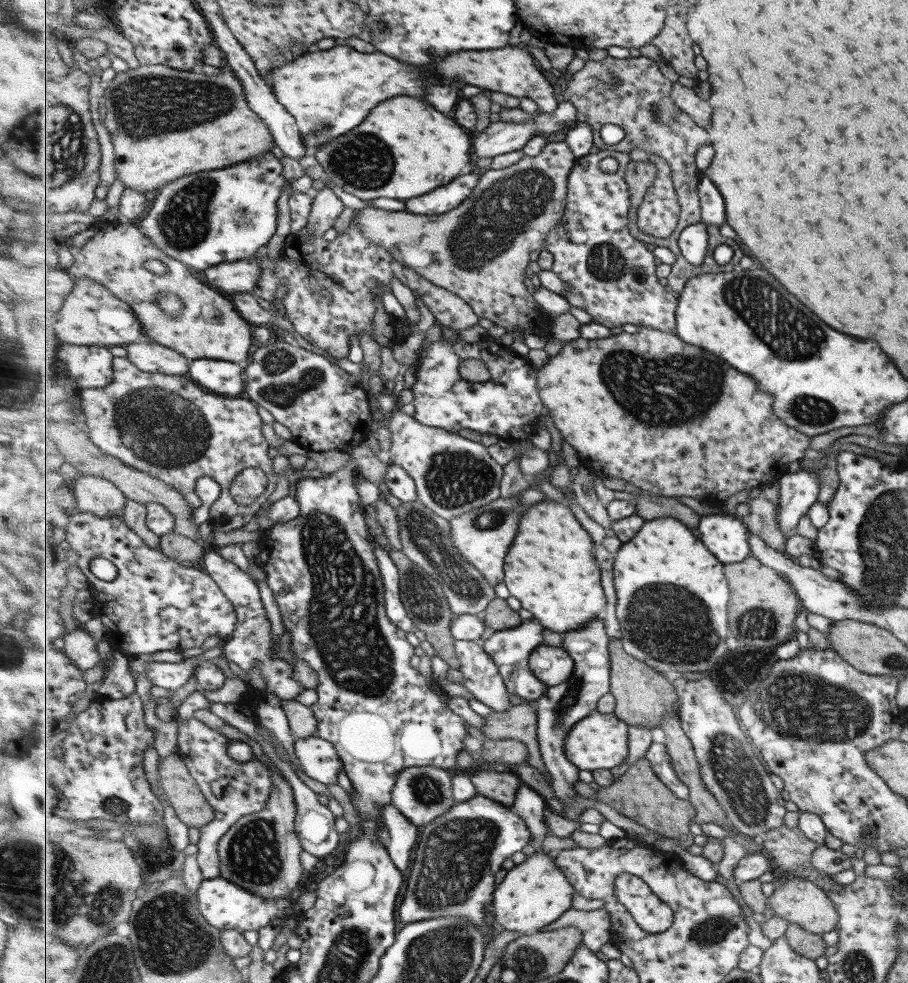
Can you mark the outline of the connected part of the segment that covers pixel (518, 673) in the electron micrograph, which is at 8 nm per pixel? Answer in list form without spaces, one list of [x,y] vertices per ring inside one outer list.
[[[533,616],[531,619],[524,620],[521,625],[515,628],[490,632],[482,642],[482,647],[498,665],[500,674],[503,676],[510,694],[520,696],[527,701],[538,701],[547,693],[548,689],[547,683],[541,681],[530,668],[531,654],[534,653],[538,646],[545,644],[543,641],[544,628],[545,626]]]

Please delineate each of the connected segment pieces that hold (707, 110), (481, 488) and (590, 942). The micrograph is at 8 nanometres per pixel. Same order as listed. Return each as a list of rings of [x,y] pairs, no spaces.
[[[675,82],[672,86],[672,97],[685,115],[692,117],[698,126],[707,128],[711,124],[713,108],[711,108],[711,104],[707,100],[697,96],[697,92],[693,90],[693,87],[687,88],[687,86]]]
[[[399,407],[388,414],[384,423],[392,434],[388,462],[403,466],[409,472],[416,482],[421,502],[443,519],[451,522],[457,516],[489,505],[502,496],[505,468],[491,458],[481,442],[474,442],[449,430],[425,426],[414,415],[400,412]]]
[[[605,906],[593,911],[578,911],[570,908],[559,920],[539,931],[552,931],[568,926],[579,927],[583,931],[584,944],[593,952],[599,952],[601,946],[610,942],[612,938],[611,913],[605,909]]]

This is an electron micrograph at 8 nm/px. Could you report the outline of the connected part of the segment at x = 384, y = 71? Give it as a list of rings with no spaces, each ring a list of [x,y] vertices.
[[[349,46],[309,50],[294,62],[272,71],[270,78],[274,84],[271,88],[278,101],[295,116],[301,137],[307,145],[307,155],[314,156],[321,145],[335,141],[345,132],[363,124],[369,112],[389,98],[425,98],[425,88],[431,84],[427,72],[381,52],[367,53],[357,52]]]

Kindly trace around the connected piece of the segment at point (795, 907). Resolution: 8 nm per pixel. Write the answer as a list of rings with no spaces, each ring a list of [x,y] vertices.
[[[794,877],[778,887],[768,898],[768,906],[768,910],[773,910],[774,915],[797,923],[813,934],[822,935],[824,932],[834,930],[838,924],[838,911],[835,910],[835,904],[831,901],[829,893],[801,877]]]

